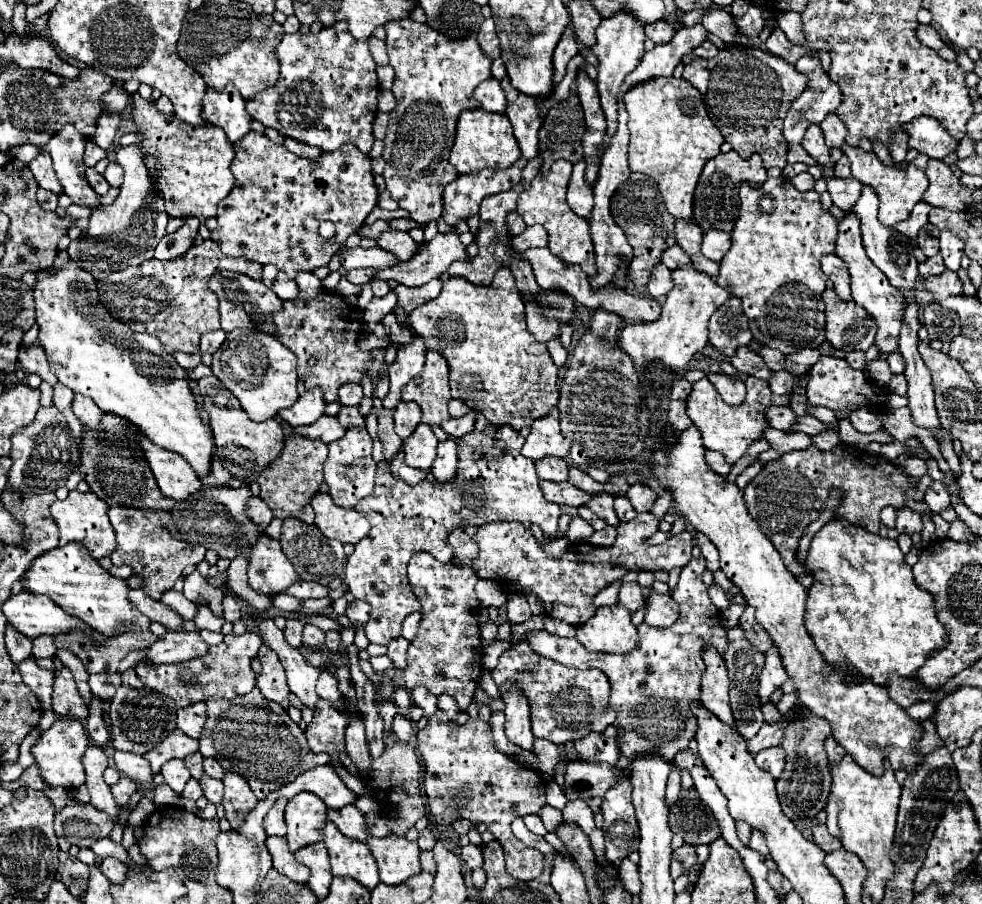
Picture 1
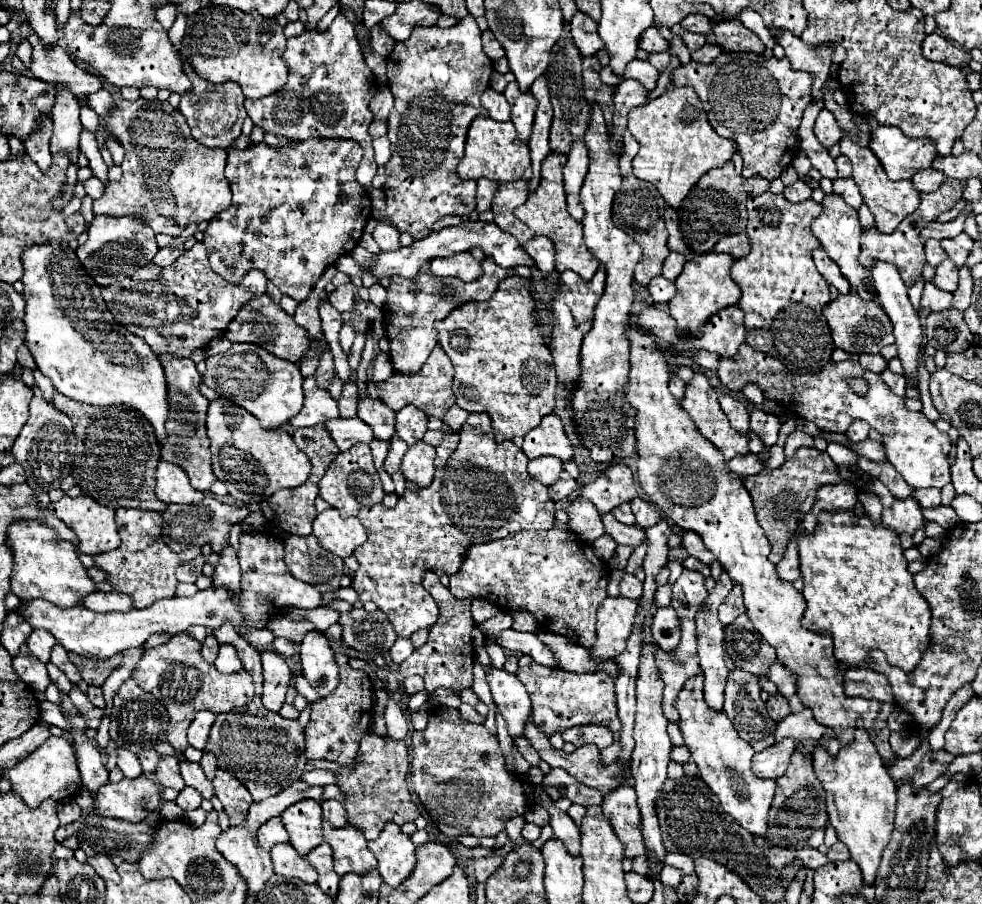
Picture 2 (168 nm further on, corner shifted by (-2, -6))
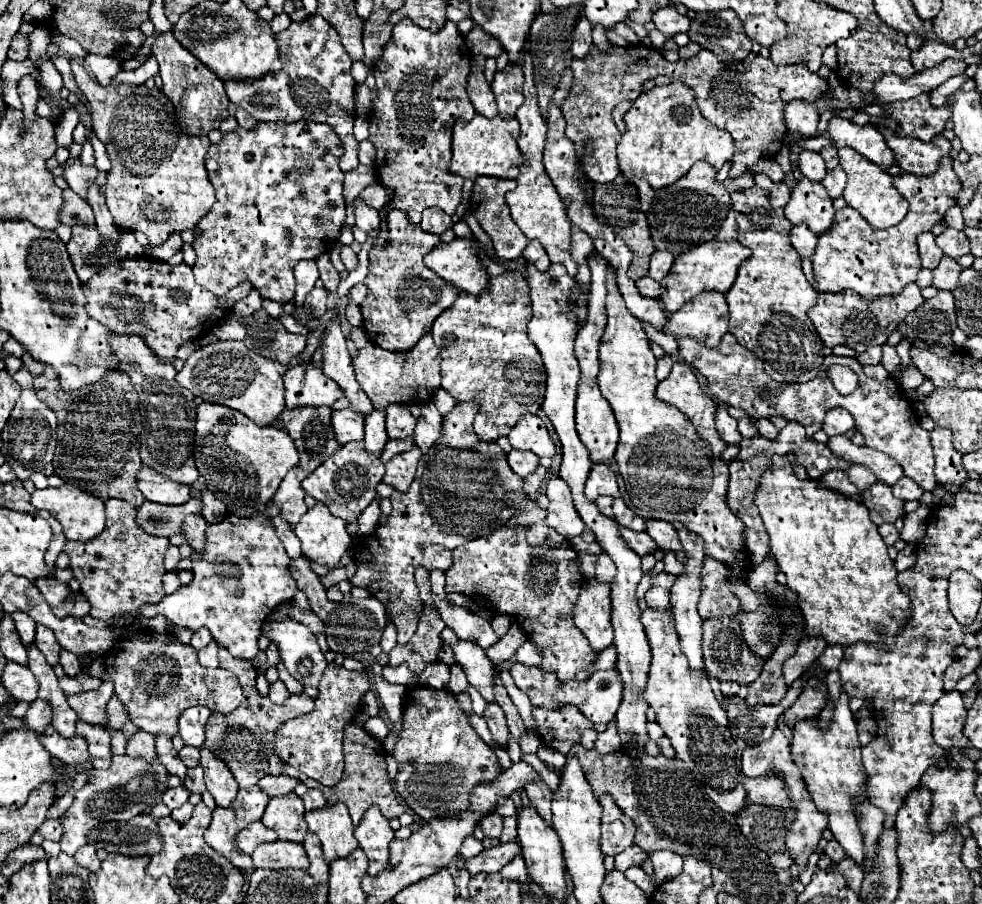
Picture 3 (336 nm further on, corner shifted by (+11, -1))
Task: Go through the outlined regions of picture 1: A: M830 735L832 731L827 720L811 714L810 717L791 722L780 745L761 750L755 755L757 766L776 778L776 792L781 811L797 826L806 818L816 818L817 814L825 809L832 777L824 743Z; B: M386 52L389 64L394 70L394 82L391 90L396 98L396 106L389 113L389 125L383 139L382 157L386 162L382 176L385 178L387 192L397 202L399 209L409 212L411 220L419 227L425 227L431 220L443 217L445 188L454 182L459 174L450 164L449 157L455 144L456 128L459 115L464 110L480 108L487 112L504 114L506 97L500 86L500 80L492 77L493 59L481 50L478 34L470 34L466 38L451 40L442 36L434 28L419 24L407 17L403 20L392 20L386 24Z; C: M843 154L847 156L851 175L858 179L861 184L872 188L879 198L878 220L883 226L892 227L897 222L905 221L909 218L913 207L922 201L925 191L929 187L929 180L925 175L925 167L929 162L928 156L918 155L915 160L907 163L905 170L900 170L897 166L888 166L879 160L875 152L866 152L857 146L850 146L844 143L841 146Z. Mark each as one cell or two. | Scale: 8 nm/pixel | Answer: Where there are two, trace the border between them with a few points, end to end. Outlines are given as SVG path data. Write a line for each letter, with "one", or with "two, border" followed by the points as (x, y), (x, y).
A: two, border (781, 745), (785, 752), (785, 762), (777, 779)
B: two, border (492, 77), (481, 81), (473, 90), (474, 97), (480, 103)
C: one

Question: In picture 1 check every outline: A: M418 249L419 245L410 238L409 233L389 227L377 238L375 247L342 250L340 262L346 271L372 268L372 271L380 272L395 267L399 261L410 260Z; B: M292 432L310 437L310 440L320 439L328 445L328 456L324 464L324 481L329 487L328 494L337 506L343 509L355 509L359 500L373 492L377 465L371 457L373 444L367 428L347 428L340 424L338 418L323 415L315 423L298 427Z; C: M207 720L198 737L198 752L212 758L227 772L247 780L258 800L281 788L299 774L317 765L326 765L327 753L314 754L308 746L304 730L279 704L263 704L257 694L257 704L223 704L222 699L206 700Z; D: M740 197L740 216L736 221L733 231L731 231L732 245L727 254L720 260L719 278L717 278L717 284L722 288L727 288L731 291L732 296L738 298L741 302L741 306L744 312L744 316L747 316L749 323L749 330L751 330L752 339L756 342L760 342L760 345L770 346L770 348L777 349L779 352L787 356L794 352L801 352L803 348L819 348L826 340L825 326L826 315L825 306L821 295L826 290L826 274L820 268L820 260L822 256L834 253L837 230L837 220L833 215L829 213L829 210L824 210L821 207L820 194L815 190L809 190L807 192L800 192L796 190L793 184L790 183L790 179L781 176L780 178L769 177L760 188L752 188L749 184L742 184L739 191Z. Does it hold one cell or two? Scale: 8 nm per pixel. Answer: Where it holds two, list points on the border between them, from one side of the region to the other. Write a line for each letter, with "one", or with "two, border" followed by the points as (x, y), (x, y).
A: two, border (377, 245), (392, 252), (399, 260)
B: two, border (347, 428), (341, 438), (330, 441), (327, 444)
C: one
D: one

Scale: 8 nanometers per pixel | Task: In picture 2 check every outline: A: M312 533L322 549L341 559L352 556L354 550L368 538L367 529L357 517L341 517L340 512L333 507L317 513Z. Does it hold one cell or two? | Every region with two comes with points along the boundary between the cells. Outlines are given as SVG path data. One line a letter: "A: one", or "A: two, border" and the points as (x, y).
A: one

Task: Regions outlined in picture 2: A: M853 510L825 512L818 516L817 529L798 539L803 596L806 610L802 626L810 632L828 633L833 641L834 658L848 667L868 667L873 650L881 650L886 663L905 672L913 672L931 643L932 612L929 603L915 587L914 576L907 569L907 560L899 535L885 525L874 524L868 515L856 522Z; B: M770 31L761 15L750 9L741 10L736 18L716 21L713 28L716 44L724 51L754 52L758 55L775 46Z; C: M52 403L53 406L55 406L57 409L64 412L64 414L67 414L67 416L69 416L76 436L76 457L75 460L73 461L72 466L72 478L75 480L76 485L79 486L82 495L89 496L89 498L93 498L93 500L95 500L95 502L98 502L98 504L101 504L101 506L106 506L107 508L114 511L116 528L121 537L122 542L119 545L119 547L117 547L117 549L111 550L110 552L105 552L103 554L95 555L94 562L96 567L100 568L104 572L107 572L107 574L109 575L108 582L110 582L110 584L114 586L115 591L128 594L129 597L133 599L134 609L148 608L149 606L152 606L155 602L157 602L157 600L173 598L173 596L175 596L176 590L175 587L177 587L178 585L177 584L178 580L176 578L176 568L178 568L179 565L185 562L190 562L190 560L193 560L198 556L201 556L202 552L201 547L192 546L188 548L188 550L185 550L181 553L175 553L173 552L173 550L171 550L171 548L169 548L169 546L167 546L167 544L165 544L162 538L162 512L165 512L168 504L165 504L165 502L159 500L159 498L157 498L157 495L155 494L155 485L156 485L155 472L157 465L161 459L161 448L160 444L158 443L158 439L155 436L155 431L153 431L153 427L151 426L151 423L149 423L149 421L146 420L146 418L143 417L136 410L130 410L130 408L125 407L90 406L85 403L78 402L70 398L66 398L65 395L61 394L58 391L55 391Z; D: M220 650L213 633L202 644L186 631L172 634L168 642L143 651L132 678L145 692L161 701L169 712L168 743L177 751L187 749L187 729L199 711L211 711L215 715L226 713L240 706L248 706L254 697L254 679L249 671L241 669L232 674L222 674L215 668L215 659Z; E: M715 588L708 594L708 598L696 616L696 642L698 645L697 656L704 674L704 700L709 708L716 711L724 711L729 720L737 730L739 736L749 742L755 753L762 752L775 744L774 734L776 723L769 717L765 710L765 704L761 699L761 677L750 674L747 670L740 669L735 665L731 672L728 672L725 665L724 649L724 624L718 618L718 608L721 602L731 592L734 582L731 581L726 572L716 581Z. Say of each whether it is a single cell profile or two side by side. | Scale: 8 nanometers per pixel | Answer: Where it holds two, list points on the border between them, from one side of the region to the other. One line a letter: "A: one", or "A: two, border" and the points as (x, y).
A: one
B: two, border (737, 17), (746, 27), (758, 35), (766, 47)
C: two, border (114, 511), (120, 507), (141, 507), (161, 513)
D: two, border (199, 644), (198, 653), (207, 662), (213, 663)
E: two, border (728, 672), (723, 690), (723, 710)

